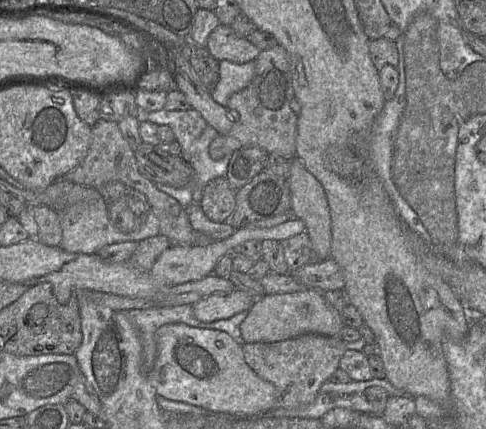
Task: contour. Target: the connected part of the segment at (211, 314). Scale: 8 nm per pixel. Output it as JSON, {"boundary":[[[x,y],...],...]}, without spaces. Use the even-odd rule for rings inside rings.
{"boundary":[[[235,289],[231,293],[215,293],[202,298],[192,305],[194,316],[201,322],[228,319],[244,310],[249,310],[257,301],[244,290]]]}

